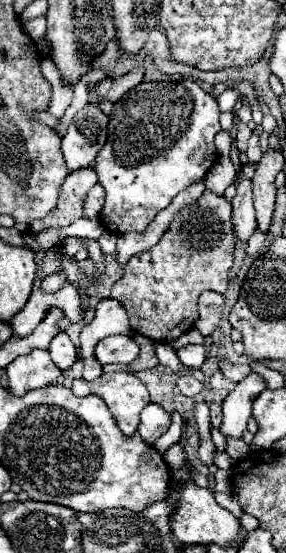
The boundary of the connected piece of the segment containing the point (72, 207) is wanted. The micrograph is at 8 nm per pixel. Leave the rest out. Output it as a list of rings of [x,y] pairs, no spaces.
[[[83,168],[83,172],[71,172],[61,188],[59,204],[53,212],[49,212],[45,218],[33,220],[29,224],[29,232],[37,234],[47,228],[63,228],[69,226],[73,220],[83,218],[83,202],[89,192],[97,184],[97,174],[93,168]]]

